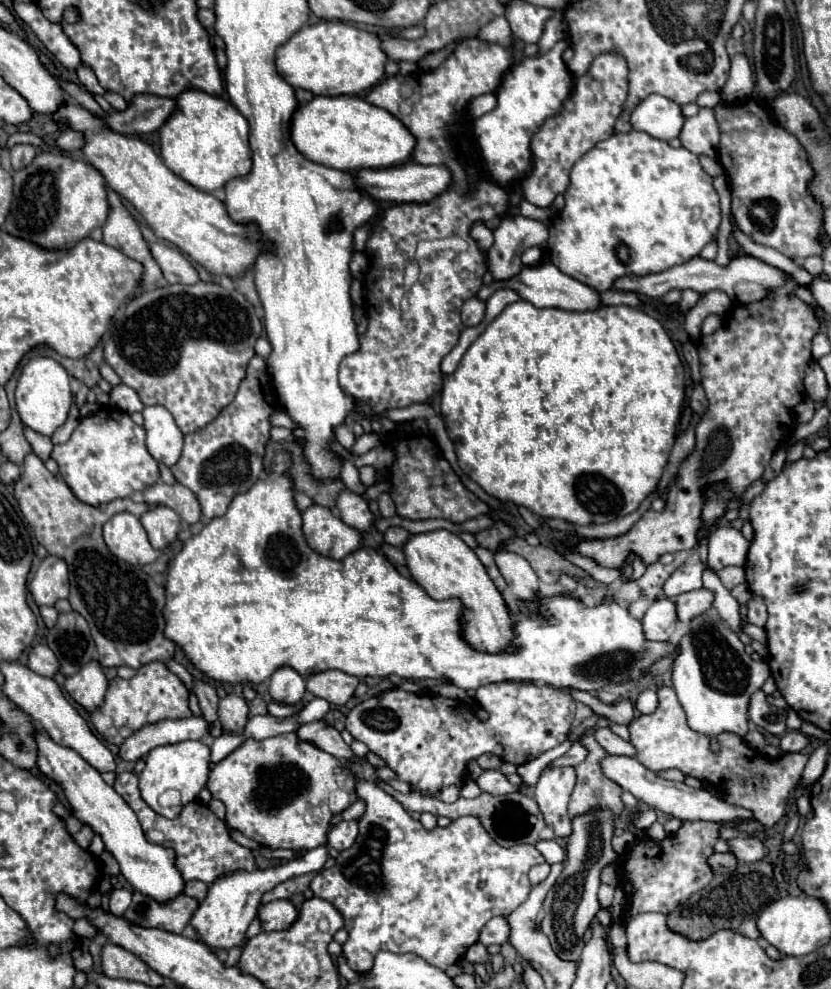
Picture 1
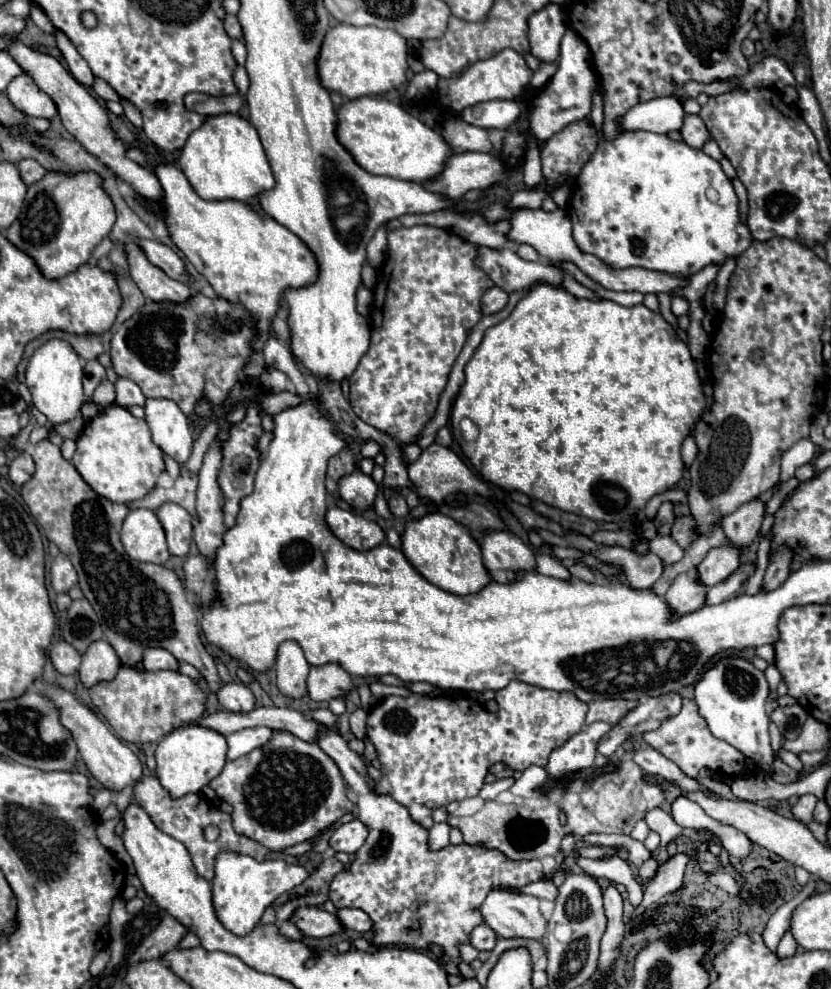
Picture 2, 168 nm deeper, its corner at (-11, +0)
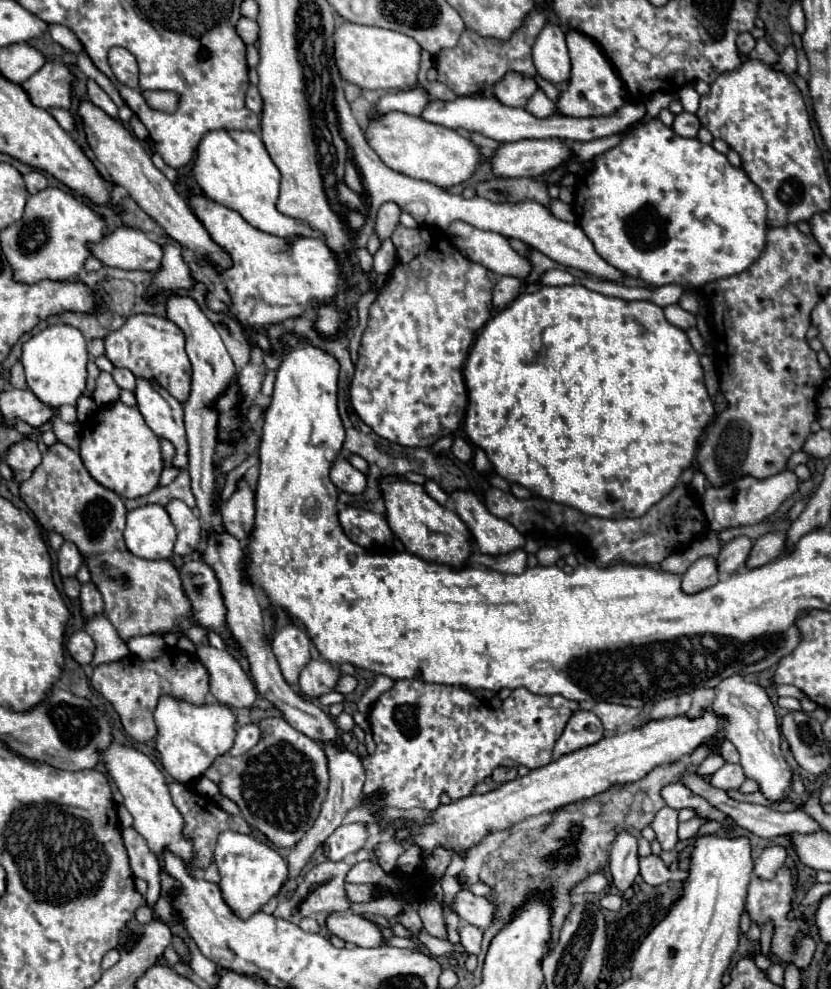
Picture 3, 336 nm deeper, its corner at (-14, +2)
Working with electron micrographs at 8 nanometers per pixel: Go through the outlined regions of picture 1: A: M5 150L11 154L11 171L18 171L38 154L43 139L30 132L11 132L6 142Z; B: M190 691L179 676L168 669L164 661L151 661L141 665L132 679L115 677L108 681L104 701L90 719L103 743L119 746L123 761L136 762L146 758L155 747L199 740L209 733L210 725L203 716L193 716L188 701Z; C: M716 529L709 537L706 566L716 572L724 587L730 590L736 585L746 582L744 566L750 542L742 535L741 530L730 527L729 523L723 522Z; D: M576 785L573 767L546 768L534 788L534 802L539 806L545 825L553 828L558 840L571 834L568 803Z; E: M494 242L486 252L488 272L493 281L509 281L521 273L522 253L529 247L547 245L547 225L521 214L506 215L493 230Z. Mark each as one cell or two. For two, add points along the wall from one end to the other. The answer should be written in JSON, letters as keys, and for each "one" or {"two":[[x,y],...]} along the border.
{"A":{"two":[[37,148],[32,144],[20,142],[14,144],[9,151]]},"B":{"two":[[192,716],[177,719],[166,718],[159,722],[145,724],[133,732],[119,746]]},"C":{"two":[[743,567],[730,565],[720,568],[716,572]]},"D":"one","E":"one"}

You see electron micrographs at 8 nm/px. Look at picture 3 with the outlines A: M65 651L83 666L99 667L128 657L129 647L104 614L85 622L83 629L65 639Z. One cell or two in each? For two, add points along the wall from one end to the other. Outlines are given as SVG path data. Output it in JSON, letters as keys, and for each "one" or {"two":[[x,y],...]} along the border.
{"A":{"two":[[82,629],[94,643],[90,662]]}}

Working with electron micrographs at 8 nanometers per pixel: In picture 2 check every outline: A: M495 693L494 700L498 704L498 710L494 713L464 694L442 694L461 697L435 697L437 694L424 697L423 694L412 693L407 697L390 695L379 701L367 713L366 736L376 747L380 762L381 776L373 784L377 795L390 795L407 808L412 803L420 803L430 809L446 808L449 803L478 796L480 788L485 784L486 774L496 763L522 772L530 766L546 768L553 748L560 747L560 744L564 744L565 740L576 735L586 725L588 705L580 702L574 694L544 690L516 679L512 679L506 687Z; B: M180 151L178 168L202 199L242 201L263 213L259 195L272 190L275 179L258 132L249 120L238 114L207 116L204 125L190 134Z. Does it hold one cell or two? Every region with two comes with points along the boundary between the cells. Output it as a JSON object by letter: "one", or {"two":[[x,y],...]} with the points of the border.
{"A":"one","B":"one"}

